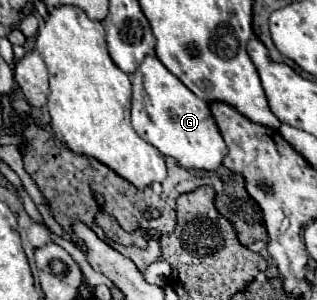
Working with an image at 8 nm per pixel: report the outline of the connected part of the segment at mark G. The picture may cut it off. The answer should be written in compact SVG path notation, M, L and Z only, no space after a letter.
M145 56L143 64L131 74L133 82L133 108L131 122L137 134L153 144L163 156L173 156L183 168L189 170L215 170L225 154L227 144L215 124L209 104L197 98L177 76L173 76L157 56Z

